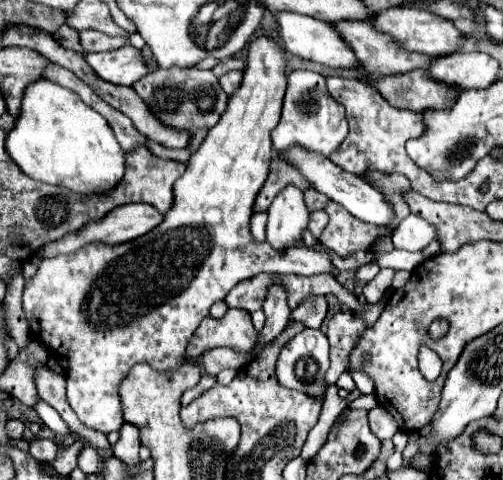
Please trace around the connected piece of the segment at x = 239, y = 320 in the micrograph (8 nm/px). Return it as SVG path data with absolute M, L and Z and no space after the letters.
M228 309L224 317L204 317L198 325L192 341L188 343L186 355L192 359L206 349L214 347L228 347L238 349L238 353L246 353L256 343L256 329L250 321L248 311L244 309Z

